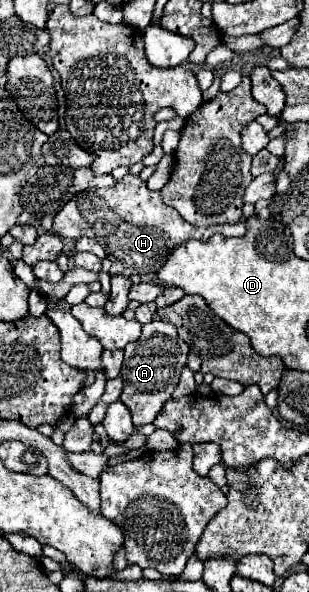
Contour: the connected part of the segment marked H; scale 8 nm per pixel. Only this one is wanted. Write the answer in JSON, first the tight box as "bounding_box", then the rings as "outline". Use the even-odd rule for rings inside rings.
{"bounding_box":[54,174,246,282],"outline":[[[128,174],[124,180],[116,182],[110,188],[90,188],[74,196],[56,216],[54,216],[54,230],[62,238],[78,240],[88,236],[96,240],[100,246],[108,246],[108,258],[112,260],[110,274],[124,274],[132,276],[138,274],[146,282],[156,282],[156,270],[164,264],[170,250],[184,240],[200,240],[206,242],[212,234],[222,236],[242,236],[246,232],[246,224],[220,224],[212,228],[196,228],[184,222],[172,206],[152,206],[164,204],[160,192],[148,190],[146,182],[139,176]],[[122,236],[122,238],[120,238]]]}

